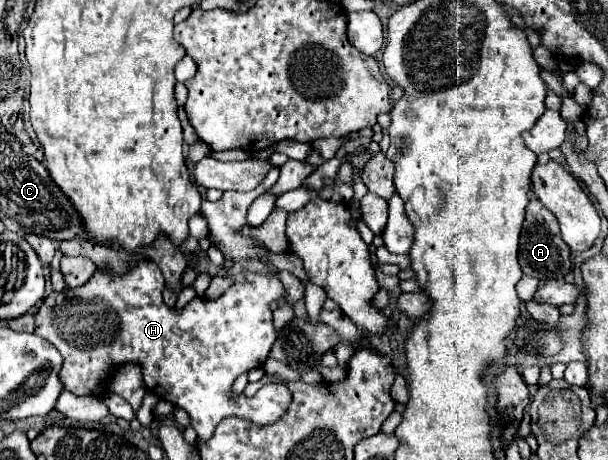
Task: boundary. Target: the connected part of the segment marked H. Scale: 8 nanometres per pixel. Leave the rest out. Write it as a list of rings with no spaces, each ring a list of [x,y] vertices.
[[[138,261],[128,273],[114,273],[112,269],[96,269],[96,273],[94,273],[94,275],[88,279],[88,283],[84,283],[82,287],[76,287],[76,289],[66,287],[64,291],[52,291],[48,297],[42,299],[38,311],[34,313],[34,315],[36,315],[36,317],[34,317],[34,323],[36,323],[34,333],[40,335],[40,337],[44,337],[44,339],[48,339],[48,341],[50,341],[50,343],[62,353],[64,363],[62,363],[62,369],[60,369],[58,377],[60,377],[62,387],[64,387],[66,391],[74,393],[74,395],[104,397],[104,395],[106,395],[106,383],[108,383],[108,377],[110,377],[110,373],[114,371],[114,367],[116,367],[116,365],[134,363],[134,365],[140,365],[140,369],[142,369],[142,377],[144,377],[144,383],[146,383],[146,387],[148,387],[150,391],[156,391],[156,395],[158,395],[160,399],[174,403],[176,407],[184,409],[184,411],[190,415],[190,419],[192,419],[192,427],[194,427],[194,431],[198,433],[198,439],[208,439],[208,437],[212,435],[212,429],[216,427],[216,423],[218,423],[220,419],[228,417],[228,415],[238,415],[238,417],[244,417],[244,419],[250,417],[252,421],[256,421],[256,423],[260,423],[260,425],[264,425],[264,423],[272,423],[272,421],[276,421],[276,419],[286,411],[286,407],[288,407],[288,403],[290,403],[290,399],[292,399],[292,395],[290,395],[290,391],[286,389],[286,385],[282,385],[282,383],[268,383],[268,385],[264,385],[254,397],[246,397],[246,395],[231,395],[233,382],[240,373],[248,373],[248,371],[252,371],[252,369],[264,365],[266,355],[268,355],[268,351],[270,351],[277,337],[272,322],[273,312],[270,311],[270,303],[276,301],[276,299],[280,299],[280,297],[284,297],[284,289],[282,289],[280,281],[278,281],[274,275],[262,277],[262,275],[246,273],[246,277],[248,277],[246,283],[234,283],[234,285],[232,285],[222,297],[218,297],[216,301],[198,301],[198,299],[194,299],[194,301],[186,303],[186,305],[178,311],[176,307],[168,307],[168,305],[162,301],[160,295],[162,295],[162,289],[164,289],[164,277],[162,277],[160,269],[158,269],[152,261]]]

